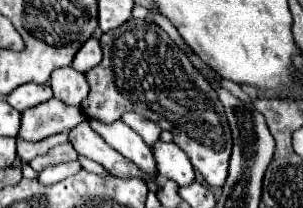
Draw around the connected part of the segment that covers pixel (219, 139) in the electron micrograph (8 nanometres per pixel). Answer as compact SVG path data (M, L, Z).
M145 19L125 21L125 25L119 25L117 29L103 33L99 43L103 49L103 61L95 69L89 69L85 73L91 85L91 91L81 103L83 113L101 123L113 123L123 113L129 113L129 111L137 111L139 115L145 115L147 119L157 121L161 129L167 129L173 133L173 143L177 143L187 153L195 171L199 171L211 187L223 187L227 179L227 167L229 167L231 145L233 145L231 129L227 125L225 109L217 99L217 91L191 65L185 53L171 41L171 37L161 27Z

